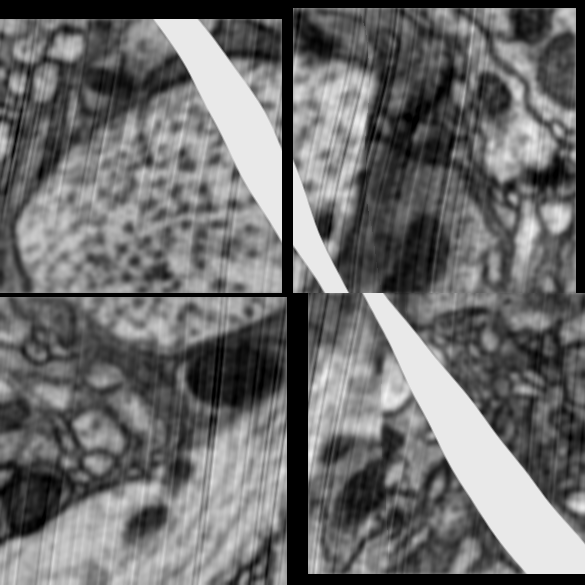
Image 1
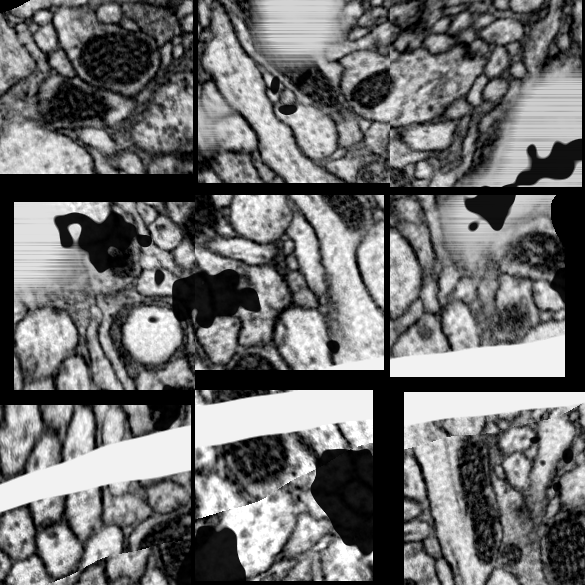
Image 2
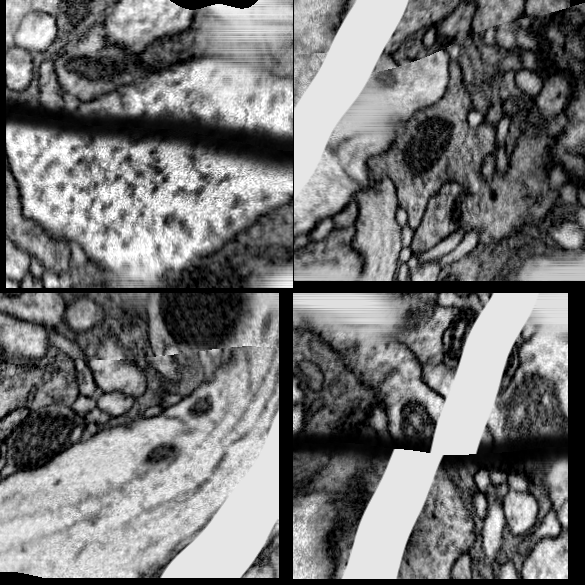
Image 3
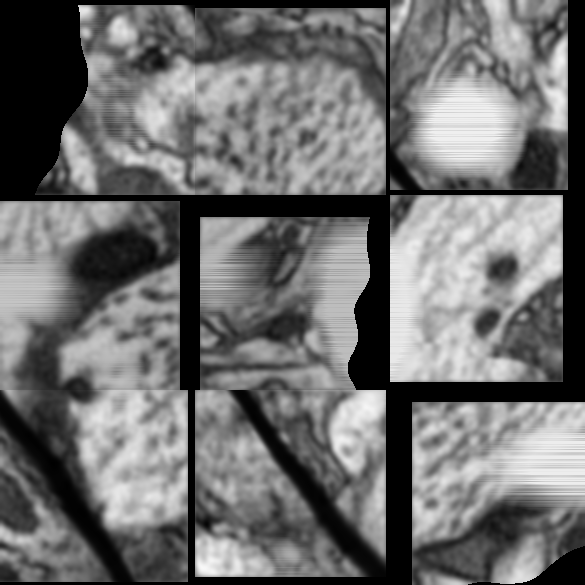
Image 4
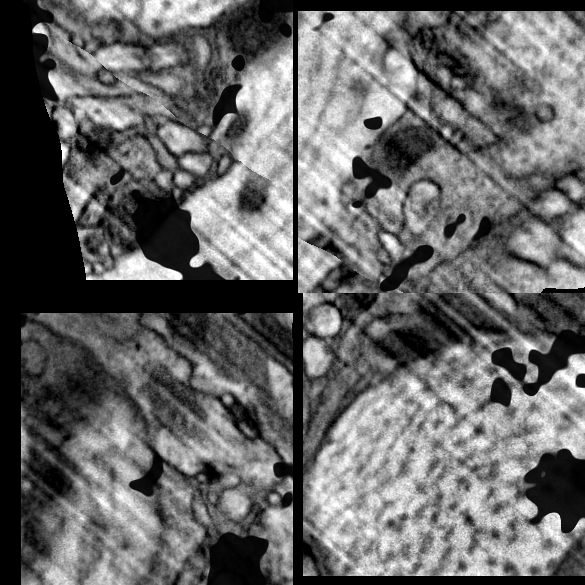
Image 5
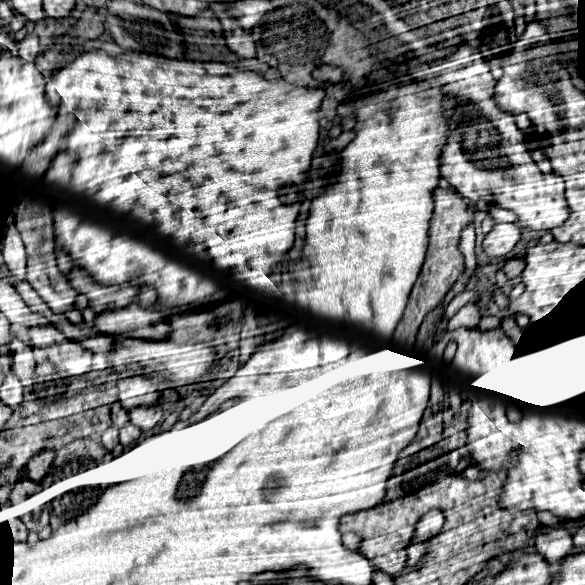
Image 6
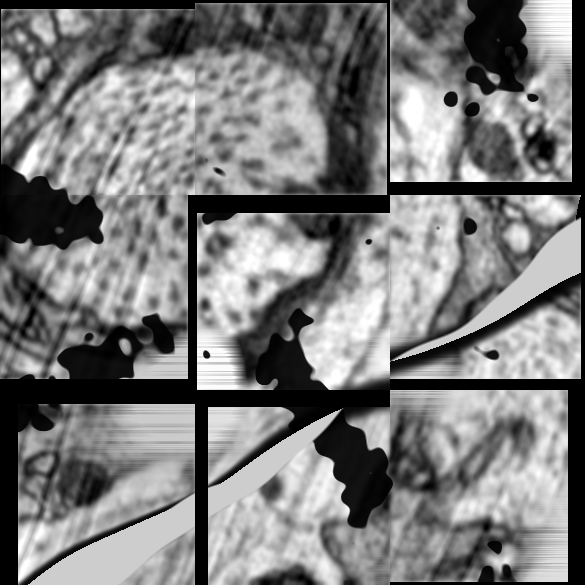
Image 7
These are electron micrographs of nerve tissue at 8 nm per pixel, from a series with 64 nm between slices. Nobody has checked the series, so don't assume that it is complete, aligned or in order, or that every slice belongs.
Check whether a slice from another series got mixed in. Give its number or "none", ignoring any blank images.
2

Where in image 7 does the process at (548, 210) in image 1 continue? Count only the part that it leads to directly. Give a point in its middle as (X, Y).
(516, 239)

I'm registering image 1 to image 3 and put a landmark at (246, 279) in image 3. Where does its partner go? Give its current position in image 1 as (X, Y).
(258, 354)

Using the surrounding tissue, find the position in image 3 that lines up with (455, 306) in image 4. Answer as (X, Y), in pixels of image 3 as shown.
(221, 425)

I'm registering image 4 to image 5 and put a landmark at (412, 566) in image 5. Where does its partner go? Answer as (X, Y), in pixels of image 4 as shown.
(285, 98)

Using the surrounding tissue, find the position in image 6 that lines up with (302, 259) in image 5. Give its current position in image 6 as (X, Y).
(238, 549)

